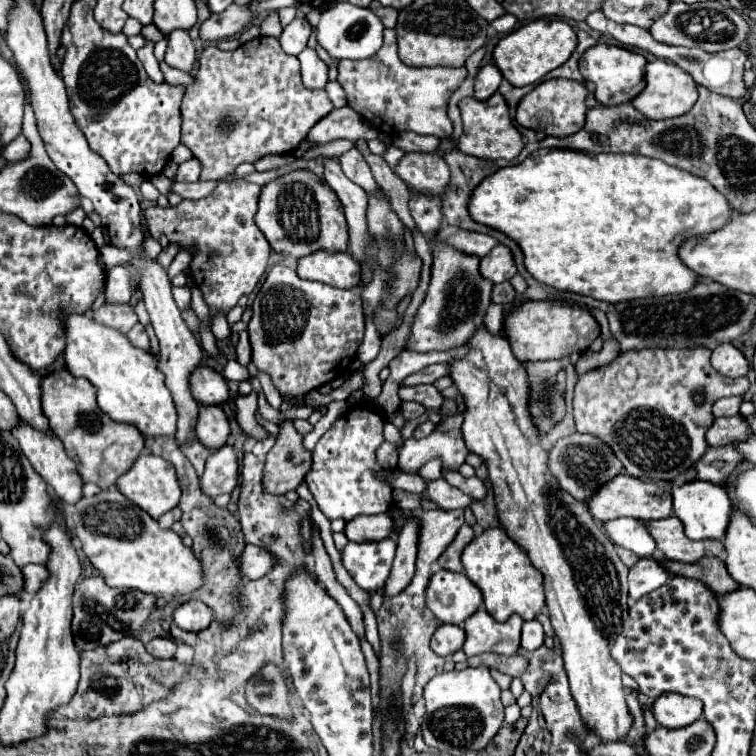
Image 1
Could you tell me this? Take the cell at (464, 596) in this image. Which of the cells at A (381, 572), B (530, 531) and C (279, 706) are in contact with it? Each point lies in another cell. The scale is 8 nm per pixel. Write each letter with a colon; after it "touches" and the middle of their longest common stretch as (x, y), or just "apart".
A: apart
B: apart
C: apart

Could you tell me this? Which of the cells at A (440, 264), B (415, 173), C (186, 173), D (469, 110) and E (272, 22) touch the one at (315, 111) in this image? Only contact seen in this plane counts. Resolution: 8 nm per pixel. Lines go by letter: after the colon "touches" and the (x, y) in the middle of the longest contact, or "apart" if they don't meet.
A: apart
B: apart
C: touches (200, 163)
D: apart
E: touches (269, 35)

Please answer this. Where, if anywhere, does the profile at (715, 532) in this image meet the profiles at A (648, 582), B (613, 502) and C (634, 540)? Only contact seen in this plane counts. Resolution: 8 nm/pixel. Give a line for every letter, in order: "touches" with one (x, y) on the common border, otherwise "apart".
A: apart
B: touches (672, 499)
C: apart

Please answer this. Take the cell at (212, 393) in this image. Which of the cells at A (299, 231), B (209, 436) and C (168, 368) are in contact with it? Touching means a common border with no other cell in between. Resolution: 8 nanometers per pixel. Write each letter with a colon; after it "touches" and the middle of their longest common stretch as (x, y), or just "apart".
A: apart
B: touches (212, 405)
C: touches (190, 388)

